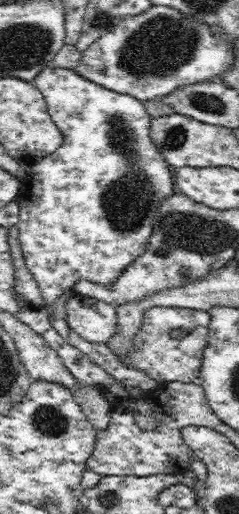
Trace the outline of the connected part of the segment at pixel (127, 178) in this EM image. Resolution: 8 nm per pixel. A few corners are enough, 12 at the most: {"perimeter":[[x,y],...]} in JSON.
{"perimeter":[[70,68],[16,198],[49,322],[129,390],[159,384],[52,315],[113,285],[173,194],[144,101]]}

